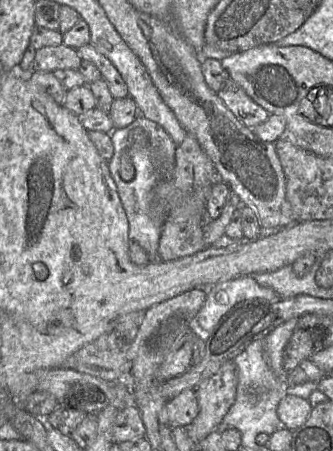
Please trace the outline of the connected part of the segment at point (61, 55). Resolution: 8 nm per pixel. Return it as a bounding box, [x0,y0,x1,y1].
[34,46,82,72]

